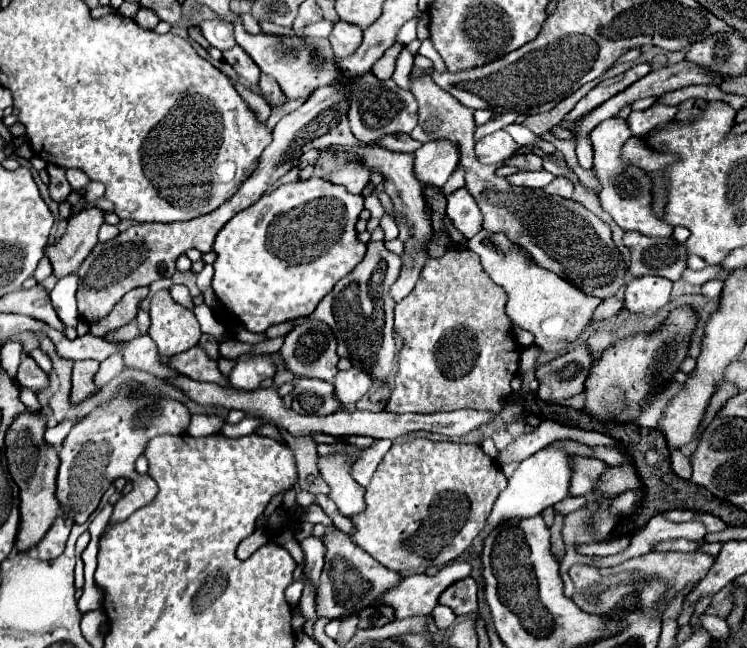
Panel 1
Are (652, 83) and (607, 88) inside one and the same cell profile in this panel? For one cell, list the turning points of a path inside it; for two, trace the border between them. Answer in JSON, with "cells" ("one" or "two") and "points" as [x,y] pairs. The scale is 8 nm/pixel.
{"cells":"two","points":[[591,111],[601,106],[603,102],[610,100],[615,94],[620,94],[623,90],[629,88],[631,84],[649,74],[652,69]]}

